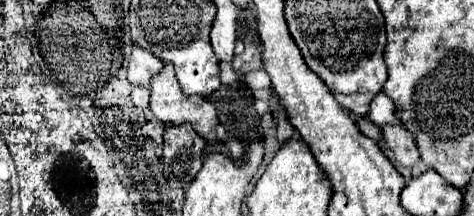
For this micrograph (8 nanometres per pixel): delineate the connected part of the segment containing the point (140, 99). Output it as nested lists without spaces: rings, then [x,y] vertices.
[[[134,86],[132,88],[132,94],[130,94],[134,106],[140,106],[140,108],[146,108],[148,106],[148,98],[150,98],[150,90],[144,88],[144,86]]]

